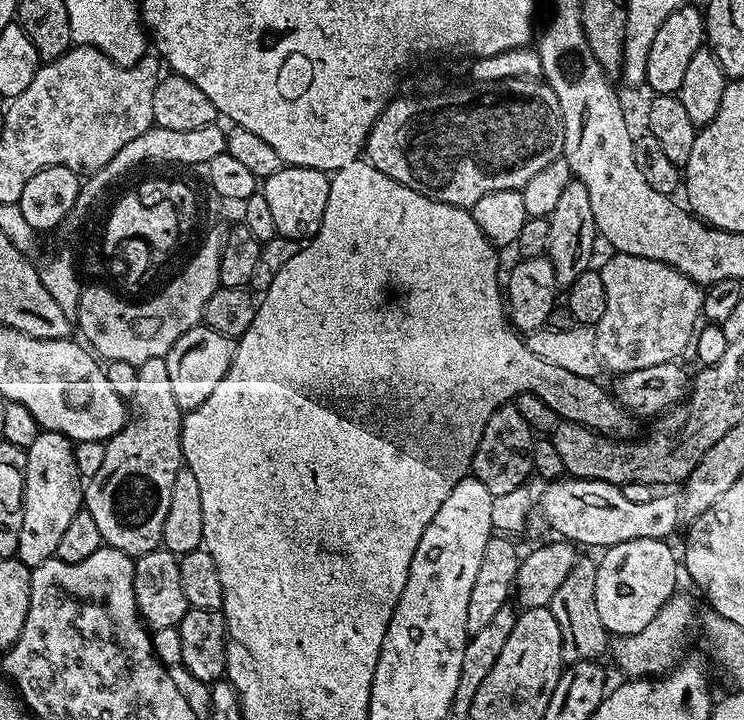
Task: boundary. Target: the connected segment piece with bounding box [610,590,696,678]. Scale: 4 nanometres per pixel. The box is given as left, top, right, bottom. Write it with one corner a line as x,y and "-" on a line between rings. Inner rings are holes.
683,590
673,592
672,597
654,614
650,626
638,630
638,634
619,637
611,645
610,656
628,678
655,678
667,673
677,663
681,655
680,647
688,636
688,631
696,624
696,604

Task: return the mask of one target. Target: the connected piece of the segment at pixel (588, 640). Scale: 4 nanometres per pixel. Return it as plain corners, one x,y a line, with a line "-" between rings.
577,559
574,570
566,574
566,579
558,590
554,590
554,598
550,605
554,618
558,618
558,630
562,630
562,658
565,665
583,660
601,659
600,655
610,648
610,633
602,626
602,618
598,618
598,602
594,598
596,585
597,561

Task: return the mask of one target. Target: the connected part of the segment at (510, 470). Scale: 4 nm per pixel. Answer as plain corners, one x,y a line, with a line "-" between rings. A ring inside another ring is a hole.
513,403
500,405
498,410
490,416
482,432
482,439
478,444
472,459
471,473
476,480
486,486
492,496
507,494
509,491
523,487
528,476
533,473
533,446
536,438
526,418
522,417

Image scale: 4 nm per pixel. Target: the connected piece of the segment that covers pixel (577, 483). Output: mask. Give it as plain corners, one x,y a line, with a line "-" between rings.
563,476
549,481
538,494
538,510
557,537
578,546
594,546
603,550
618,542
635,538
669,539
680,523
679,499
673,496
654,494
644,503
629,502
619,485

